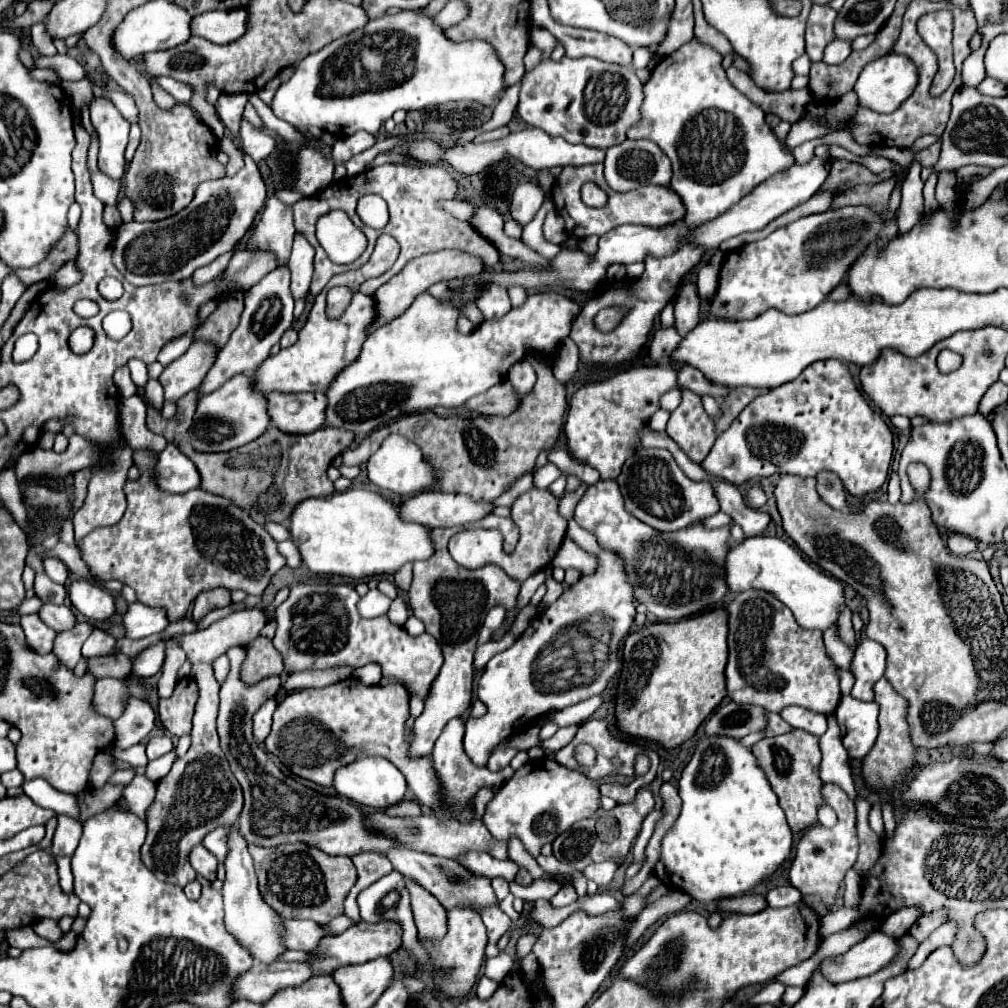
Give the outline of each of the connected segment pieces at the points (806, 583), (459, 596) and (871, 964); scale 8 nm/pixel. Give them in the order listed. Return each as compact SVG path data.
M778 536L748 538L742 544L734 544L726 558L728 586L732 592L744 592L750 588L764 590L782 600L792 612L796 622L806 630L822 630L836 626L842 608L846 606L846 594L840 580L810 566L796 548Z
M434 528L434 558L428 558L426 562L414 562L414 580L408 594L408 604L412 608L412 614L424 622L426 632L438 640L444 654L444 664L438 672L438 678L434 678L430 686L424 712L414 722L416 738L412 742L410 754L432 754L434 742L440 736L442 728L448 724L448 720L464 714L464 710L470 706L474 678L472 656L476 650L478 628L482 626L484 616L492 606L504 606L506 610L514 610L522 586L496 564L486 564L478 570L466 570L456 564L448 554L448 540L458 530L460 528Z
M874 930L866 940L852 946L846 954L822 962L820 970L826 974L826 978L830 978L830 982L848 982L882 970L898 956L898 952L900 942L896 936Z

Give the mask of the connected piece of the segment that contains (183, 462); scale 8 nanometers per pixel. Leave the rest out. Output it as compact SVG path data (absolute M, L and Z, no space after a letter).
M168 444L154 466L156 486L164 492L182 494L200 486L198 470L174 444Z

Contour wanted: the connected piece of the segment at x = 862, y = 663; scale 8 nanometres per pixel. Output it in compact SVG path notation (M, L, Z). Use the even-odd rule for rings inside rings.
M868 638L858 644L854 650L850 672L856 678L852 688L852 696L864 702L874 700L874 684L884 674L886 666L886 650L878 642L870 642Z

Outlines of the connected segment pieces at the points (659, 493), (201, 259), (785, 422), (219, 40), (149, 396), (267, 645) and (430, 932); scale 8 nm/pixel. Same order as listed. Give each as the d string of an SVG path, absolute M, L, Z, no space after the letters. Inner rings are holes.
M660 448L638 450L632 458L624 462L622 474L618 476L616 482L624 496L626 510L634 514L638 520L662 532L682 530L694 524L696 520L704 520L720 510L718 498L710 482L690 480L680 470L680 466L676 464L674 456L668 450L660 450Z
M244 156L246 164L234 176L224 176L220 180L202 182L196 188L194 200L178 214L158 220L158 222L128 222L118 228L118 242L114 248L114 266L124 274L124 278L134 286L160 284L168 280L182 280L194 274L196 268L210 264L220 254L232 250L238 240L250 230L256 214L264 208L266 202L266 184L258 172L258 166L250 156Z
M826 360L808 366L794 382L770 388L768 394L762 394L756 400L752 400L736 416L730 428L716 438L710 454L702 462L702 468L712 476L718 476L730 484L744 484L748 480L768 478L780 472L796 474L802 478L808 476L814 478L818 472L828 470L842 480L848 494L864 496L868 492L878 490L886 482L892 452L894 452L894 434L890 426L884 422L884 418L874 412L874 408L868 404L868 400L856 386L848 364L838 360Z
M244 8L238 10L216 10L194 18L192 30L196 36L202 36L214 44L230 44L242 38L248 30L248 16Z
M148 380L148 384L144 386L144 390L146 390L146 400L148 402L152 402L152 406L154 408L162 408L162 404L164 404L164 398L162 398L162 386L160 386L160 382L158 380Z
M256 638L248 646L250 646L250 658L246 658L246 666L242 666L242 678L246 678L248 682L258 682L266 678L266 674L284 672L282 656L268 638Z
M410 882L410 898L418 938L440 940L448 930L444 906L432 894L426 894L426 890L422 890L422 886L418 886L416 882Z

